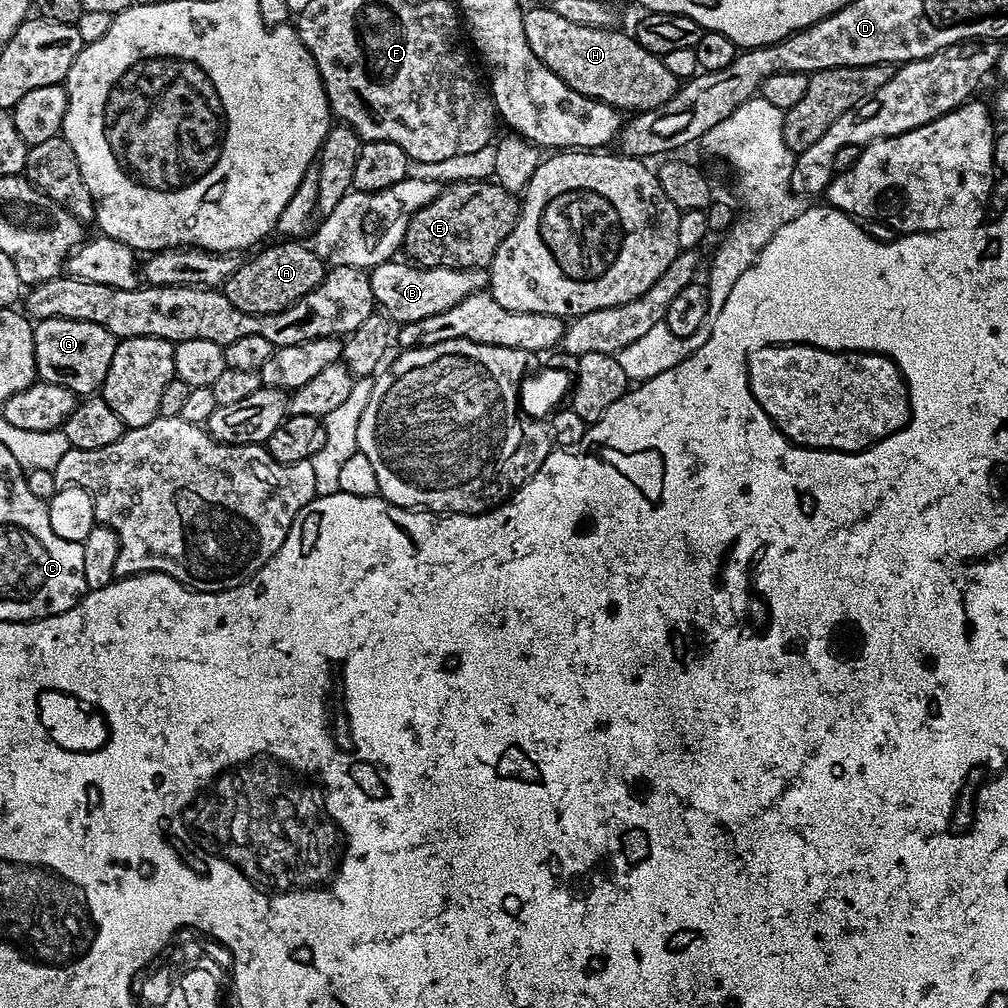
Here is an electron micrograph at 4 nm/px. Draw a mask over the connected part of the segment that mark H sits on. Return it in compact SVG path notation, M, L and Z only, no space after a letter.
M551 6L529 7L524 14L524 25L526 42L530 42L530 50L538 54L538 62L554 70L554 74L558 74L566 86L578 90L578 94L600 100L621 113L654 110L676 92L676 76L666 70L661 57L643 48L635 35L616 32L615 27L578 26L562 18L562 14L555 12Z

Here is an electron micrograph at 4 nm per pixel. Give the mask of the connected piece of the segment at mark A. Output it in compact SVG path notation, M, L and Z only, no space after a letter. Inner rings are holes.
M288 238L280 243L284 244L269 243L264 246L269 246L269 248L261 247L259 251L252 254L257 254L257 256L250 257L245 264L244 261L237 263L234 274L230 274L228 281L223 284L222 290L226 294L226 298L230 298L230 302L234 302L234 306L238 306L238 310L246 310L246 314L258 314L259 316L281 312L289 308L294 302L298 302L298 298L310 294L310 290L314 290L314 286L318 286L322 282L326 265L318 258L314 249L296 238Z

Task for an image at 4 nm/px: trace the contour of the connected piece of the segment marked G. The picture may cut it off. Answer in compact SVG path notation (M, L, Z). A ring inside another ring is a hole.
M46 318L35 321L34 358L39 379L66 386L77 398L87 398L104 387L106 370L114 358L117 337L94 322L78 322L74 318Z

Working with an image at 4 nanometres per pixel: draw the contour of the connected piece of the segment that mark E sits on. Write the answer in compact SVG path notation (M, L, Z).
M462 180L441 187L438 198L410 218L410 226L406 226L406 238L403 251L409 252L411 263L422 268L478 268L487 269L492 263L494 254L502 242L506 242L506 234L514 230L520 217L521 201L511 192L507 192L500 184L487 180Z

